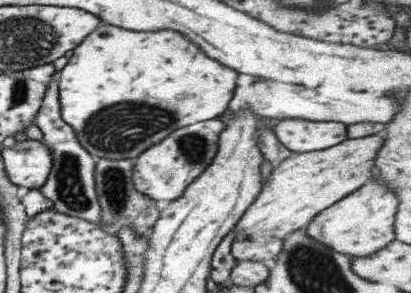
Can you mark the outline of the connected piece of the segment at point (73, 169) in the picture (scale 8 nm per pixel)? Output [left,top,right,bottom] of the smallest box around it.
[33,76,102,225]

